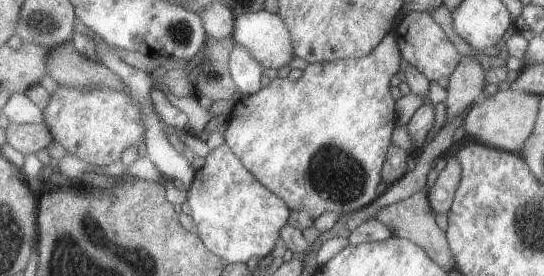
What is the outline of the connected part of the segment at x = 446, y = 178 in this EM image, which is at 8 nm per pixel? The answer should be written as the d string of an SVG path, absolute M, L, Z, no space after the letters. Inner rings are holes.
M451 155L445 168L440 171L436 184L429 186L430 205L433 206L435 213L448 215L461 178L462 164L456 156Z

